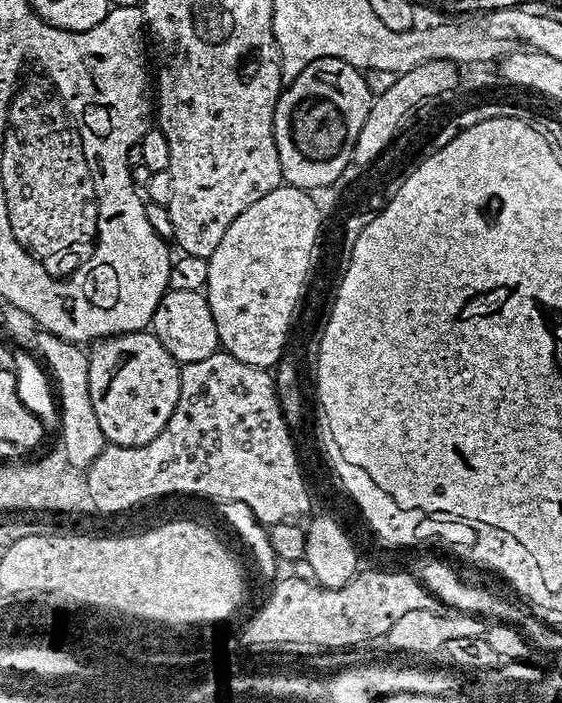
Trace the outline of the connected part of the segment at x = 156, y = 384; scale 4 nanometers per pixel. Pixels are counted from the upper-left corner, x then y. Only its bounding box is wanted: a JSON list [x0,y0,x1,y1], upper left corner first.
[88,330,180,446]

